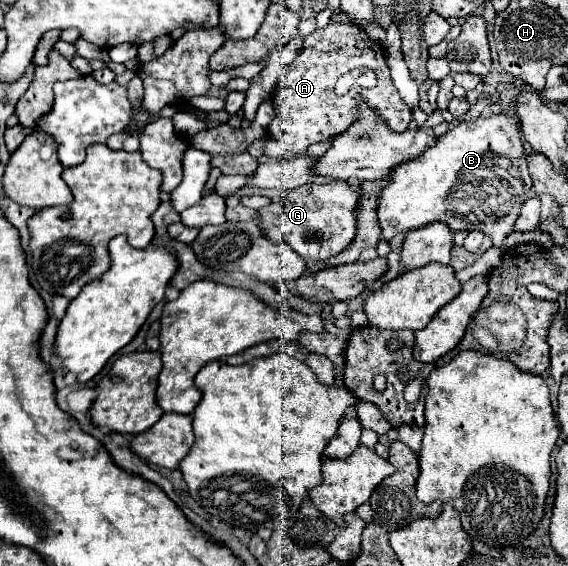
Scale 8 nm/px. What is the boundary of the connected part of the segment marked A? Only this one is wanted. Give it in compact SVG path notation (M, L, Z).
M327 25L325 29L313 31L305 37L293 63L285 67L285 77L275 87L275 119L271 121L269 135L273 139L281 139L293 153L301 155L309 145L327 143L335 135L347 131L357 117L357 107L353 95L335 95L335 83L351 67L369 67L377 73L377 85L367 89L363 95L381 99L381 113L393 131L407 131L411 123L411 109L401 101L397 89L393 87L381 45L369 39L369 35L357 25Z

